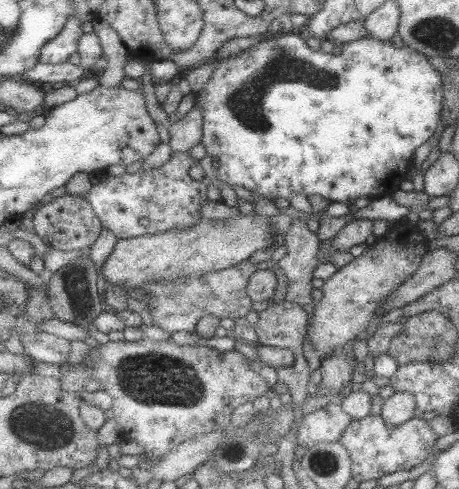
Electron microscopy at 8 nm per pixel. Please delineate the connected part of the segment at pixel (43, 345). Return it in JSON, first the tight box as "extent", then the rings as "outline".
{"extent":[20,331,72,366],"outline":[[[41,331],[38,334],[22,334],[20,340],[25,352],[32,355],[36,361],[59,366],[68,364],[72,352],[68,339]]]}

